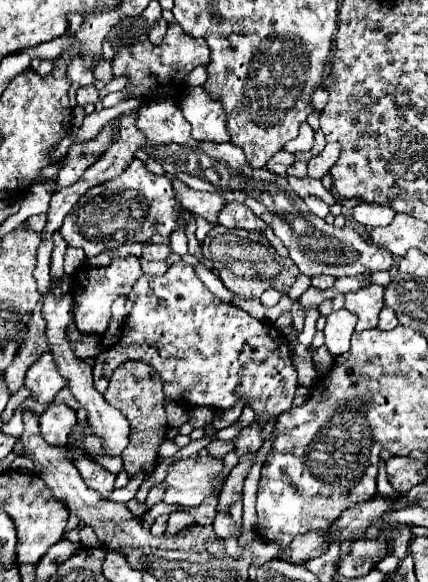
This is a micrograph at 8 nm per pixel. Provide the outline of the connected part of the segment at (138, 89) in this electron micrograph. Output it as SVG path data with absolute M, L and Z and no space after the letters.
M169 23L161 45L153 45L147 33L141 33L137 35L137 43L133 43L133 47L119 47L111 67L115 77L125 75L129 79L129 89L125 99L139 97L143 101L161 101L165 97L173 97L173 81L177 87L183 87L185 77L197 65L207 65L207 63L209 63L209 47L205 39L193 39L179 27L179 23Z

